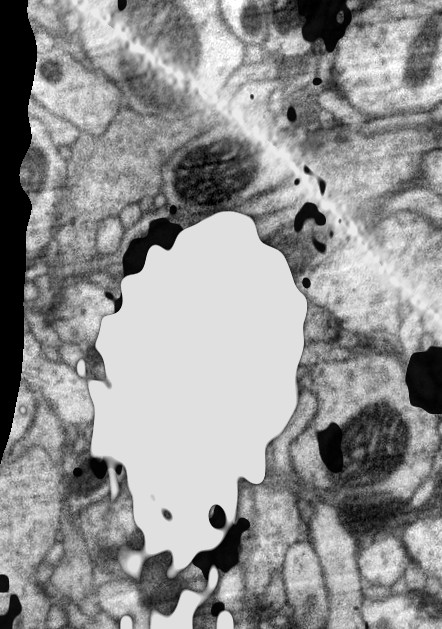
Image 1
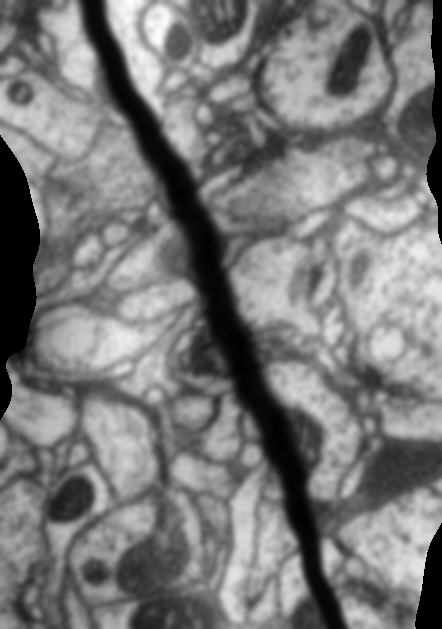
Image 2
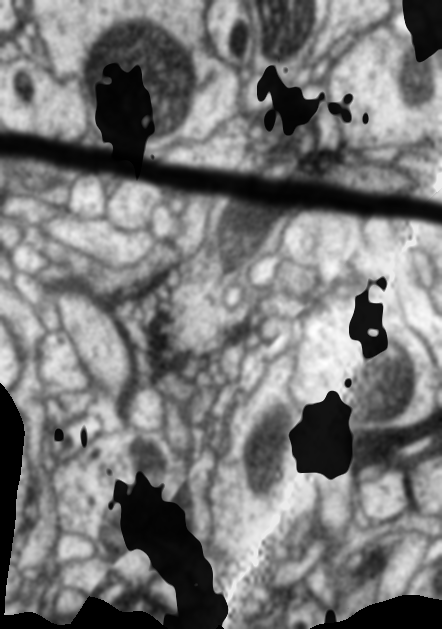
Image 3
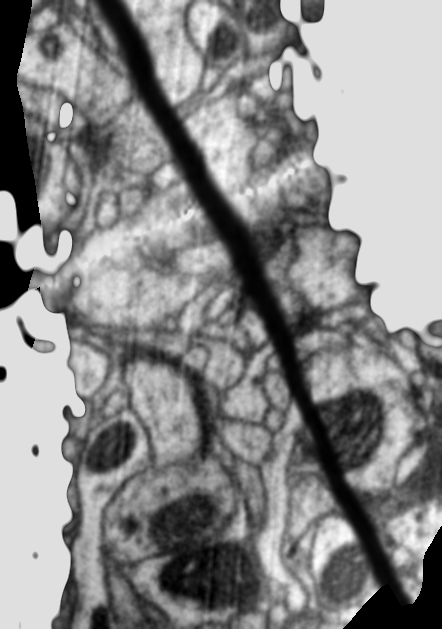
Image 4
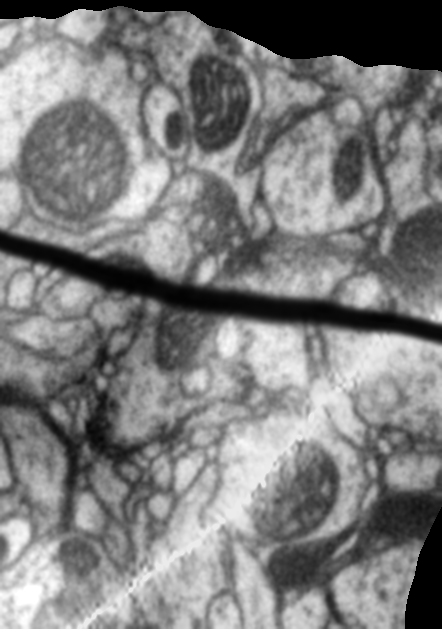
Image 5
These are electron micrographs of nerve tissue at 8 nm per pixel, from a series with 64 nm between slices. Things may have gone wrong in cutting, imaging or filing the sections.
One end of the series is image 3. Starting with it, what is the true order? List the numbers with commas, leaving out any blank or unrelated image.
3, 5, 1, 2, 4

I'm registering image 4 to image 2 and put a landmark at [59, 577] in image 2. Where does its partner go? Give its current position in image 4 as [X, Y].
[93, 529]

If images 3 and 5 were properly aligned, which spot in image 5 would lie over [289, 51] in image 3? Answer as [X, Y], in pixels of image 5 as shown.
[222, 139]

